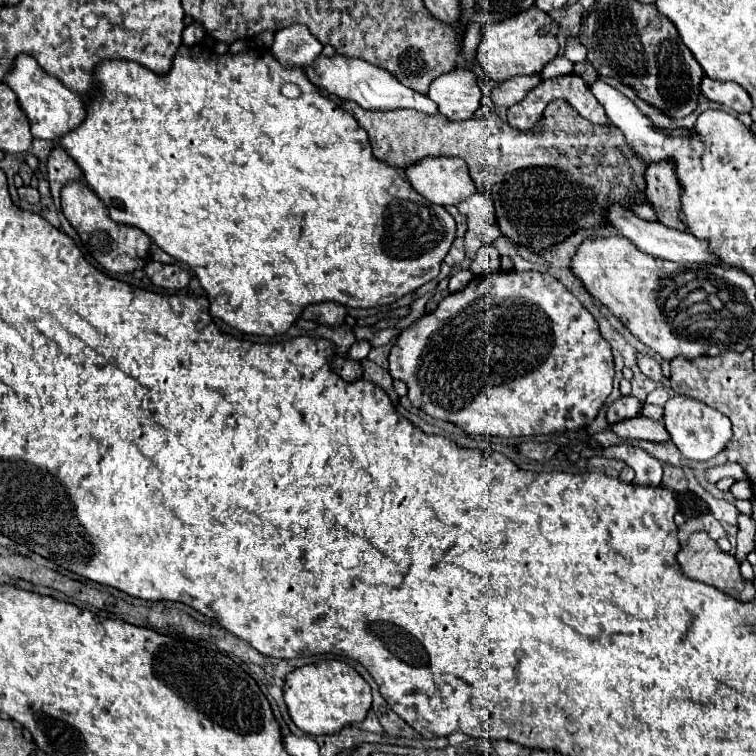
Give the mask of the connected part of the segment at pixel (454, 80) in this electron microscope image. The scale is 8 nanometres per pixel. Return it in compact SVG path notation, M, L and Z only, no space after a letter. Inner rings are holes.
M456 67L432 81L428 97L450 121L464 121L470 119L480 105L480 87L472 71Z

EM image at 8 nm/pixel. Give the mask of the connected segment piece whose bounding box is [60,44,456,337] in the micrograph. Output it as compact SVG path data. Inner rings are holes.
M200 44L191 47L182 45L182 47L178 49L174 61L172 61L170 73L164 75L164 77L154 75L152 71L148 71L146 67L142 67L142 65L138 65L138 63L134 63L134 61L104 61L104 63L100 63L100 65L96 67L94 77L96 77L96 83L98 83L98 93L90 99L90 103L86 103L86 113L88 113L88 115L86 115L86 119L84 119L74 131L70 131L68 135L64 135L64 137L60 139L60 143L62 143L62 147L68 151L68 155L80 165L80 169L82 169L82 173L84 173L84 177L86 177L86 183L100 195L100 199L102 199L102 201L106 203L106 207L108 207L110 217L112 217L116 223L126 223L126 225L134 225L134 227L142 229L150 239L156 241L156 245L158 245L160 249L164 249L168 255L172 255L174 259L182 261L184 265L192 267L192 269L196 271L196 275L198 275L202 287L204 287L206 293L208 293L210 315L216 317L216 319L222 319L222 321L228 323L232 329L238 329L240 333L246 333L246 335L266 335L266 337L282 335L282 333L286 333L286 331L290 329L290 325L302 315L302 311L304 311L306 305L320 303L320 301L334 301L334 303L340 303L340 305L346 305L346 307L360 307L360 309L390 305L390 303L398 301L400 297L404 297L406 293L412 293L412 291L416 291L418 287L422 287L424 283L428 283L428 281L432 281L432 279L438 277L438 273L440 273L440 263L442 263L442 259L446 257L446 253L448 253L448 249L450 249L450 245L452 245L452 241L454 241L454 237L456 237L456 223L454 223L452 215L450 215L442 205L434 205L434 203L430 203L428 199L424 199L422 195L418 195L418 193L410 187L410 183L408 183L408 179L406 179L406 175L404 175L404 171L402 171L400 167L390 167L390 165L380 163L378 159L372 157L370 143L368 143L368 135L366 135L364 129L358 125L358 121L354 119L352 113L344 111L336 101L326 99L326 97L320 93L320 89L310 83L310 79L306 77L304 69L300 69L300 67L288 67L288 69L286 69L270 51L264 51L264 57L258 55L256 51L242 51L242 53L236 53L236 55L224 53L224 55L219 56L214 50L212 54L208 47L206 48L205 53L204 48ZM284 83L296 83L296 85L300 87L300 97L296 97L296 99L284 97L282 91L280 91Z

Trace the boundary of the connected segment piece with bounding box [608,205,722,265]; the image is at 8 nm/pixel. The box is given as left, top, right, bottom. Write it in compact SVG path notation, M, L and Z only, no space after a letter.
M612 205L608 209L608 223L618 229L620 235L624 235L626 239L630 239L638 249L642 251L648 251L650 255L654 257L660 257L660 259L668 259L668 261L674 261L674 263L680 263L680 265L688 265L688 263L696 263L696 265L702 265L702 263L708 263L708 265L722 265L720 257L708 247L708 241L706 239L696 239L692 233L688 231L676 231L676 229L670 229L670 227L664 227L662 223L650 223L650 221L644 221L640 217L636 217L632 211L620 207L620 205Z

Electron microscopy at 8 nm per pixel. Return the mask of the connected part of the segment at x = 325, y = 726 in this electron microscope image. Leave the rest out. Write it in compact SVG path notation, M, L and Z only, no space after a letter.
M324 659L288 673L284 701L298 729L308 735L332 735L348 725L362 723L372 705L372 695L370 685L350 665L336 659Z

